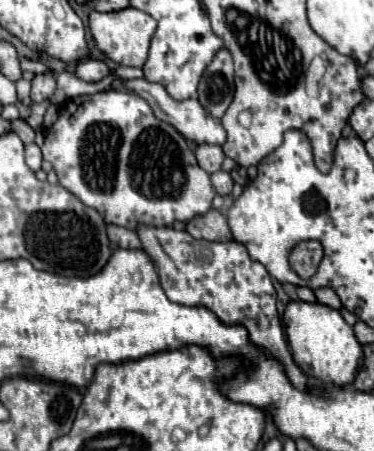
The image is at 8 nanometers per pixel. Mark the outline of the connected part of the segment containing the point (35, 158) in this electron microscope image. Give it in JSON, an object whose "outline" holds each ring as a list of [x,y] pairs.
{"outline":[[[28,144],[28,146],[26,146],[26,164],[28,164],[32,170],[40,170],[42,154],[40,154],[40,148],[38,148],[36,144]]]}

